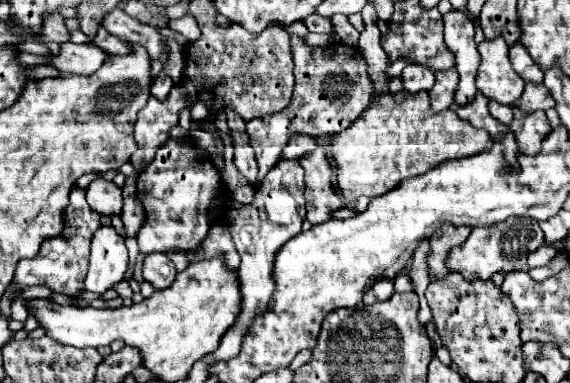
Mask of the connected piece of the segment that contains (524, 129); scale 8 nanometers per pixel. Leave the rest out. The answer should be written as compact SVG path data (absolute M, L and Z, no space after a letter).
M513 108L514 118L510 124L510 130L516 132L518 152L534 156L540 152L540 142L546 138L546 134L552 130L545 112L524 114L519 108Z

